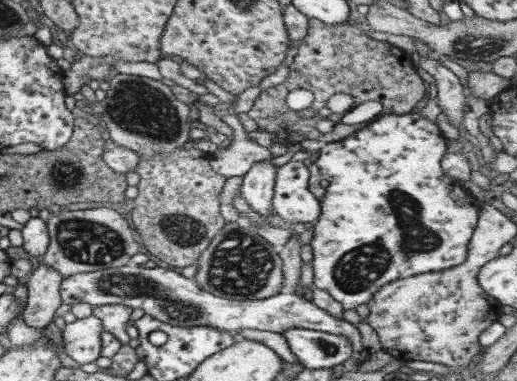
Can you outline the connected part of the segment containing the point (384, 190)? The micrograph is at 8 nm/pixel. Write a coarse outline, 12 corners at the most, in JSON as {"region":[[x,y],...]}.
{"region":[[421,113],[322,143],[314,287],[467,260],[481,204]]}

